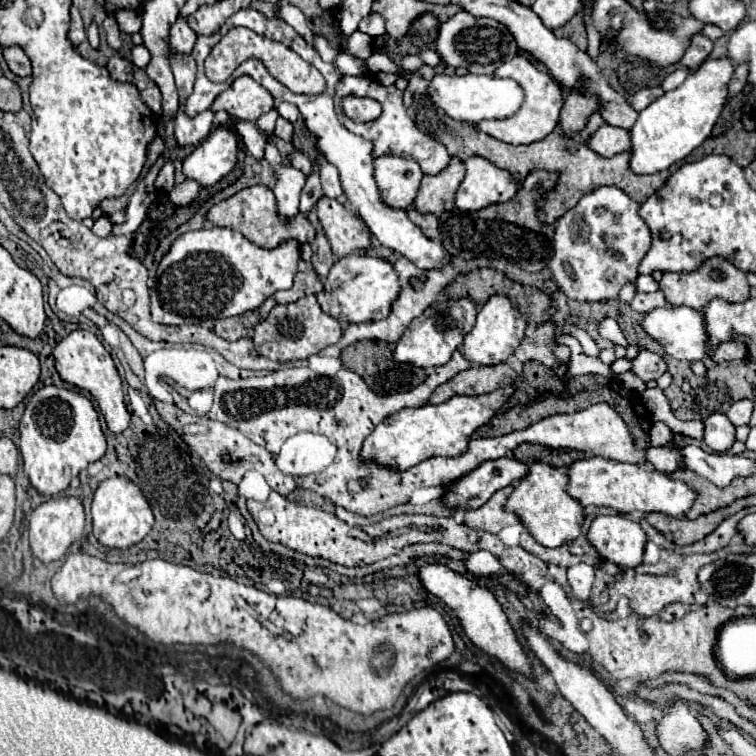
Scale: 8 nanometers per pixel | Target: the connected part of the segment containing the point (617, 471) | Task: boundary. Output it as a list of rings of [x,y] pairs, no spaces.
[[[594,456],[594,458],[584,458],[578,460],[570,466],[570,484],[568,484],[568,494],[576,498],[582,506],[608,506],[618,512],[662,512],[668,516],[682,518],[690,512],[694,500],[696,500],[696,490],[692,490],[688,484],[680,480],[672,480],[668,474],[658,472],[658,470],[648,470],[642,464],[628,464],[628,462],[616,462],[610,458]]]

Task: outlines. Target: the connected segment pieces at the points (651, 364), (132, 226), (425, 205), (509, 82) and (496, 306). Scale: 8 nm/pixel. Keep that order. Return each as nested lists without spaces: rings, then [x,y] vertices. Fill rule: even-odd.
[[[642,350],[636,358],[634,358],[634,374],[638,374],[644,382],[648,380],[658,380],[666,370],[668,364],[664,362],[662,356],[650,352],[650,350]]]
[[[160,154],[158,162],[150,168],[150,172],[142,178],[142,182],[138,182],[138,188],[136,188],[136,192],[132,194],[130,204],[128,204],[128,208],[126,208],[126,218],[128,218],[128,220],[126,220],[124,224],[118,224],[118,226],[114,224],[112,234],[130,236],[130,234],[134,234],[134,232],[138,230],[138,226],[142,224],[142,220],[144,220],[144,216],[146,216],[146,210],[148,210],[150,202],[152,202],[154,196],[156,196],[154,180],[156,180],[160,168],[164,166],[164,162],[166,162],[166,158],[164,158],[164,154]]]
[[[452,158],[450,164],[436,176],[424,176],[418,196],[414,200],[414,208],[422,214],[432,212],[440,216],[442,212],[454,210],[454,194],[464,180],[466,168],[460,158]]]
[[[436,74],[430,82],[430,96],[438,108],[442,108],[450,118],[478,124],[482,120],[504,120],[514,116],[522,102],[524,90],[512,78],[496,78],[484,74],[466,74],[466,76],[442,76]]]
[[[494,294],[478,312],[476,324],[474,328],[466,334],[464,344],[462,344],[462,354],[464,358],[468,358],[468,362],[472,362],[474,366],[480,364],[502,364],[512,356],[512,350],[516,350],[516,346],[520,344],[520,338],[524,338],[524,330],[528,326],[526,316],[520,312],[520,308],[502,294]]]

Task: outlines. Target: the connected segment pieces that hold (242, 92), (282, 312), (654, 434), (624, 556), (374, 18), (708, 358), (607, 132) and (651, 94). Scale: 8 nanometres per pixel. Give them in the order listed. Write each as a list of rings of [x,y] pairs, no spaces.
[[[248,74],[236,78],[232,86],[226,88],[212,104],[214,112],[226,110],[232,118],[248,122],[256,122],[262,114],[266,114],[272,108],[274,108],[272,94]]]
[[[304,296],[292,304],[278,304],[272,308],[268,318],[254,328],[254,346],[260,354],[276,362],[290,362],[290,360],[306,360],[312,354],[318,354],[326,346],[336,344],[342,338],[342,324],[326,314],[316,296]]]
[[[654,422],[652,424],[652,430],[650,430],[650,440],[652,440],[652,444],[654,446],[660,446],[660,444],[668,444],[668,442],[672,442],[672,438],[674,438],[674,432],[664,424],[664,422]]]
[[[622,514],[596,516],[588,540],[604,560],[614,562],[618,568],[636,568],[642,564],[646,532],[638,522]]]
[[[368,14],[368,16],[360,22],[358,30],[364,32],[364,34],[368,34],[368,36],[372,36],[372,38],[382,36],[382,34],[386,34],[386,20],[384,20],[380,14]]]
[[[678,306],[678,308],[656,308],[652,312],[646,314],[642,328],[658,342],[664,346],[666,354],[678,358],[678,360],[688,360],[688,362],[702,362],[704,366],[710,364],[722,364],[722,362],[736,362],[736,360],[744,360],[748,356],[748,346],[744,342],[736,342],[736,340],[728,340],[722,342],[718,346],[712,346],[708,340],[708,330],[704,324],[704,314],[700,310],[688,308],[688,306]]]
[[[602,126],[594,138],[590,140],[588,144],[594,152],[598,152],[600,156],[614,156],[614,154],[620,154],[620,152],[626,152],[632,148],[632,142],[630,142],[630,132],[624,130],[624,128],[616,128],[616,126]]]
[[[656,86],[656,88],[642,88],[642,90],[638,90],[634,96],[632,96],[632,108],[634,110],[644,110],[648,104],[652,104],[656,98],[660,98],[664,94],[664,90],[660,88],[660,86]]]

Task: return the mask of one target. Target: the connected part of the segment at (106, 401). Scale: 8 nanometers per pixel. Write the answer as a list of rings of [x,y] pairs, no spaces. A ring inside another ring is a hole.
[[[74,330],[70,332],[56,348],[54,348],[54,360],[56,360],[56,370],[62,376],[64,382],[70,382],[78,388],[88,390],[96,400],[98,406],[106,418],[108,430],[112,432],[124,432],[130,424],[130,412],[124,404],[124,392],[122,392],[122,380],[118,376],[118,370],[112,362],[112,356],[108,350],[102,346],[98,336],[90,330]]]

